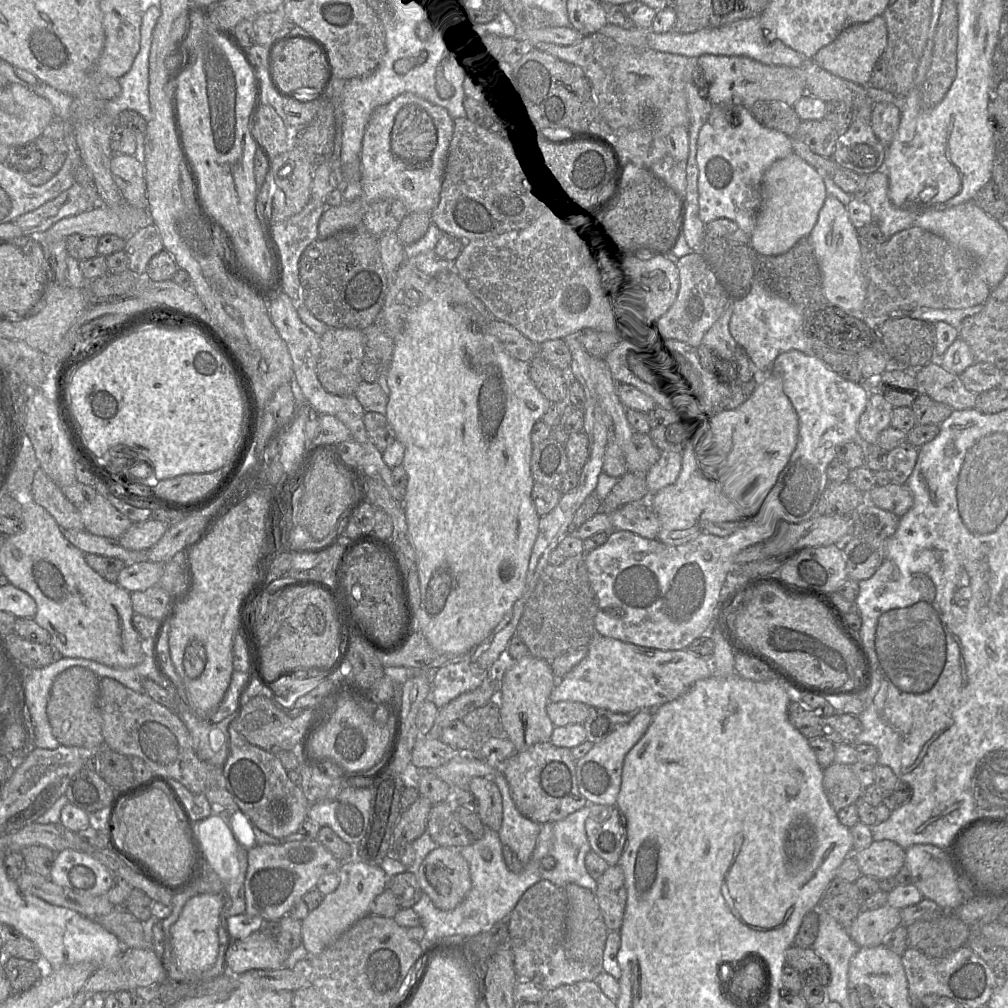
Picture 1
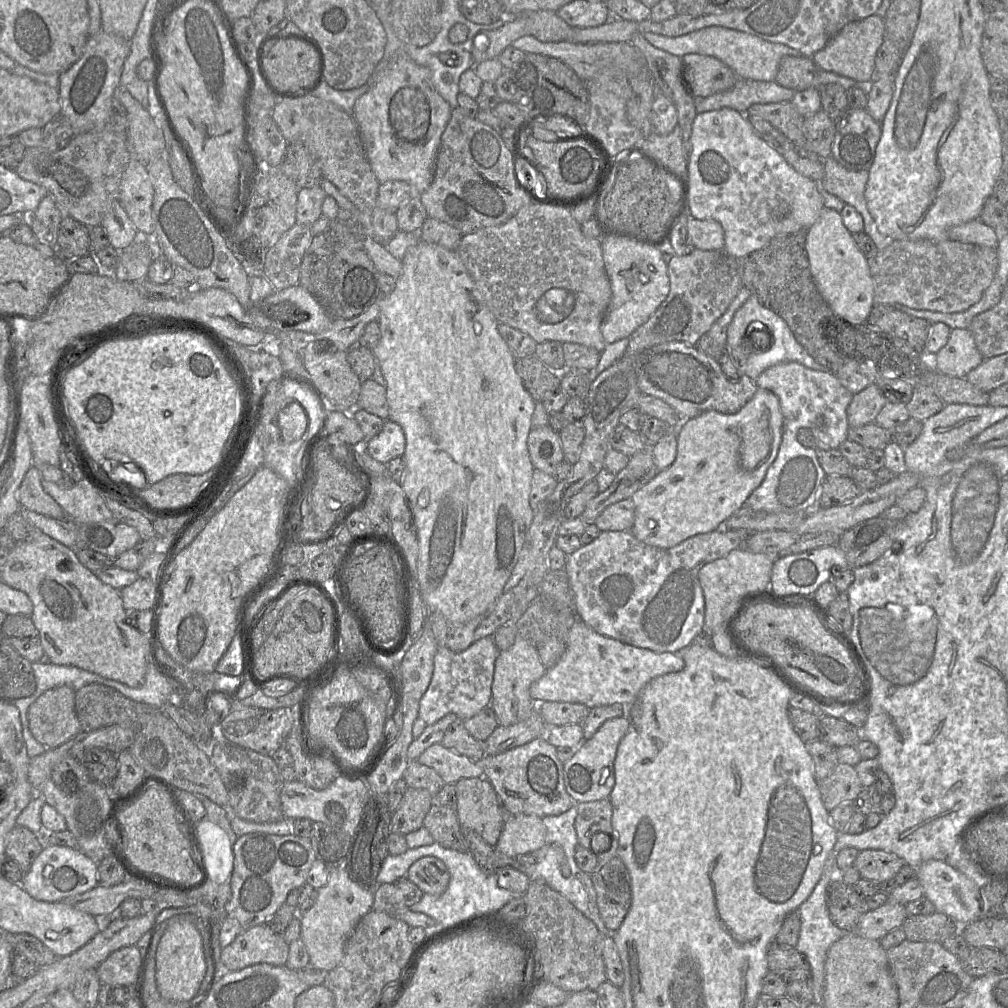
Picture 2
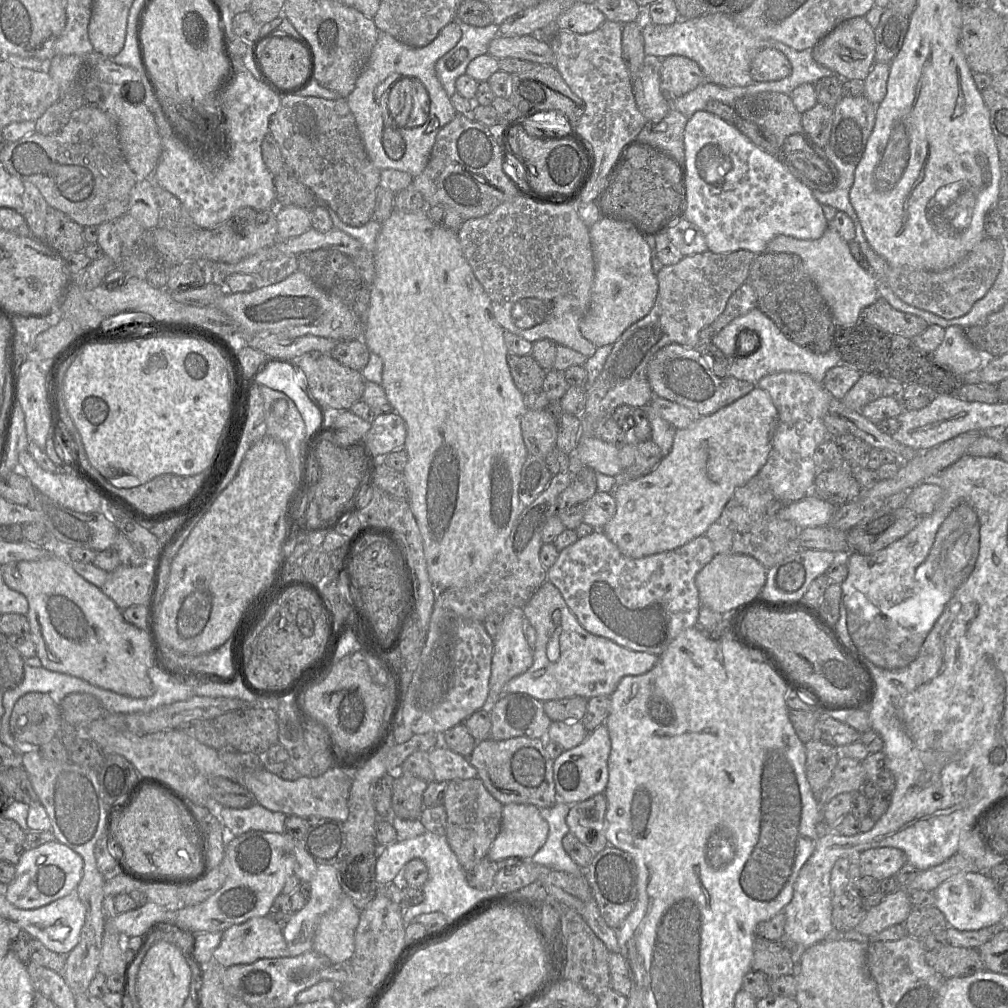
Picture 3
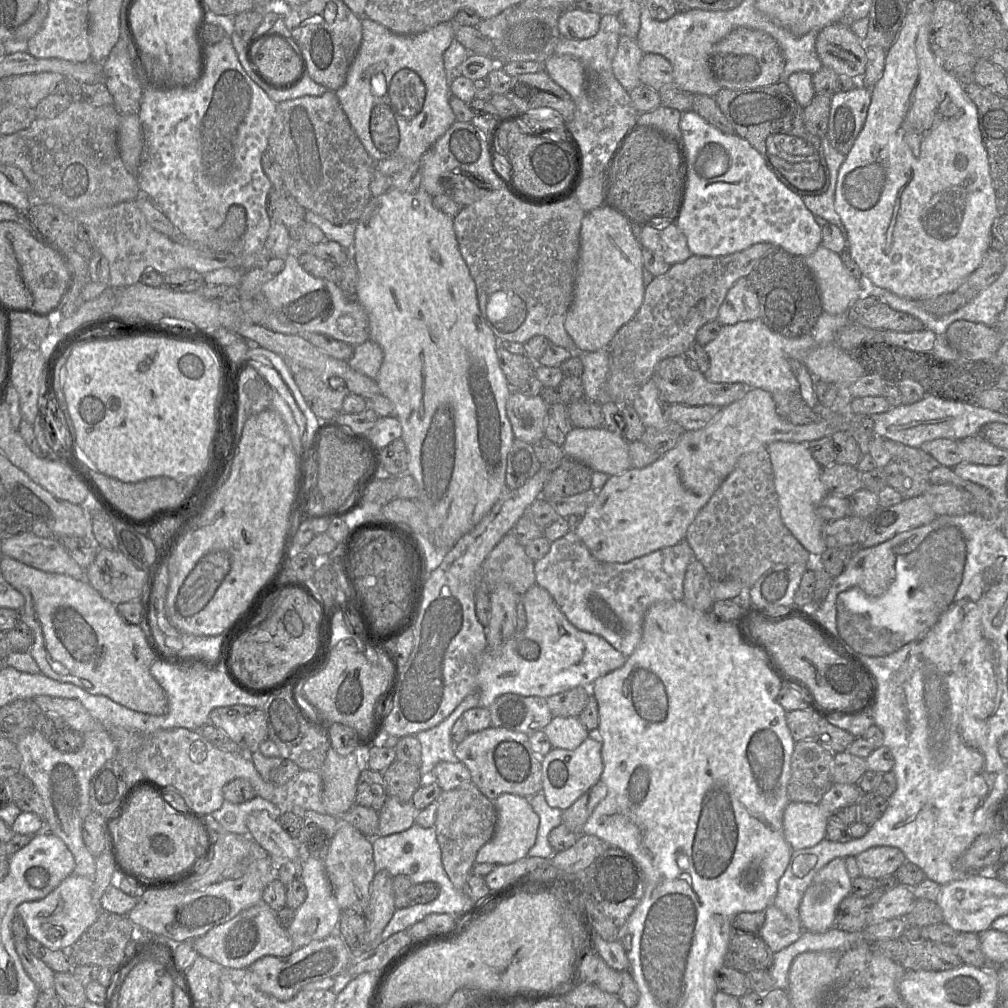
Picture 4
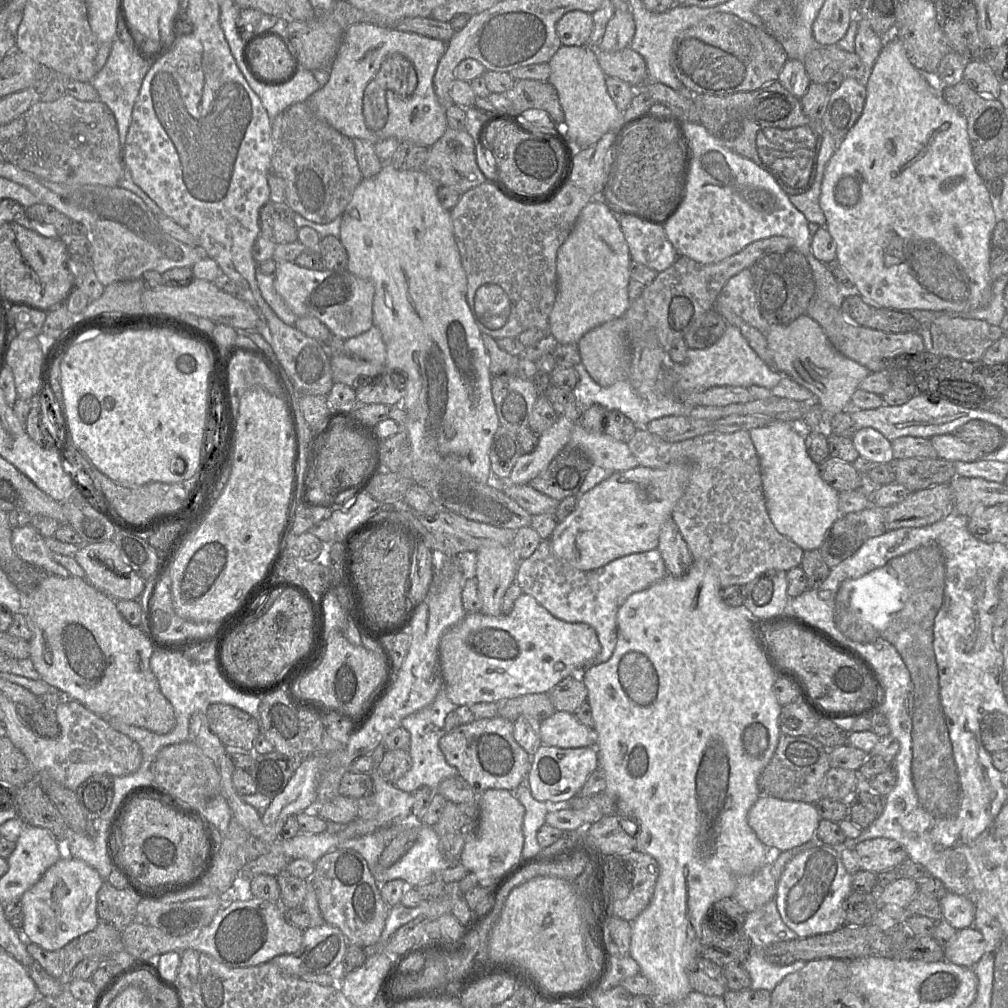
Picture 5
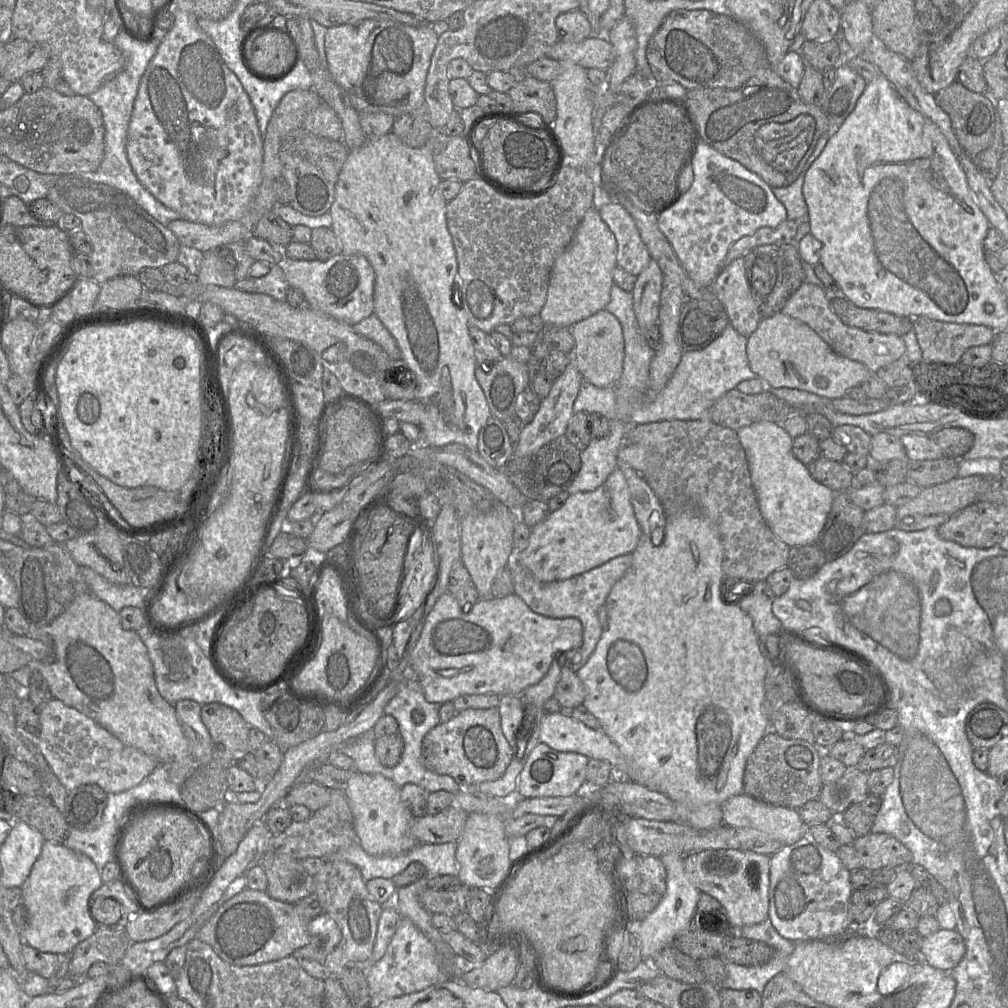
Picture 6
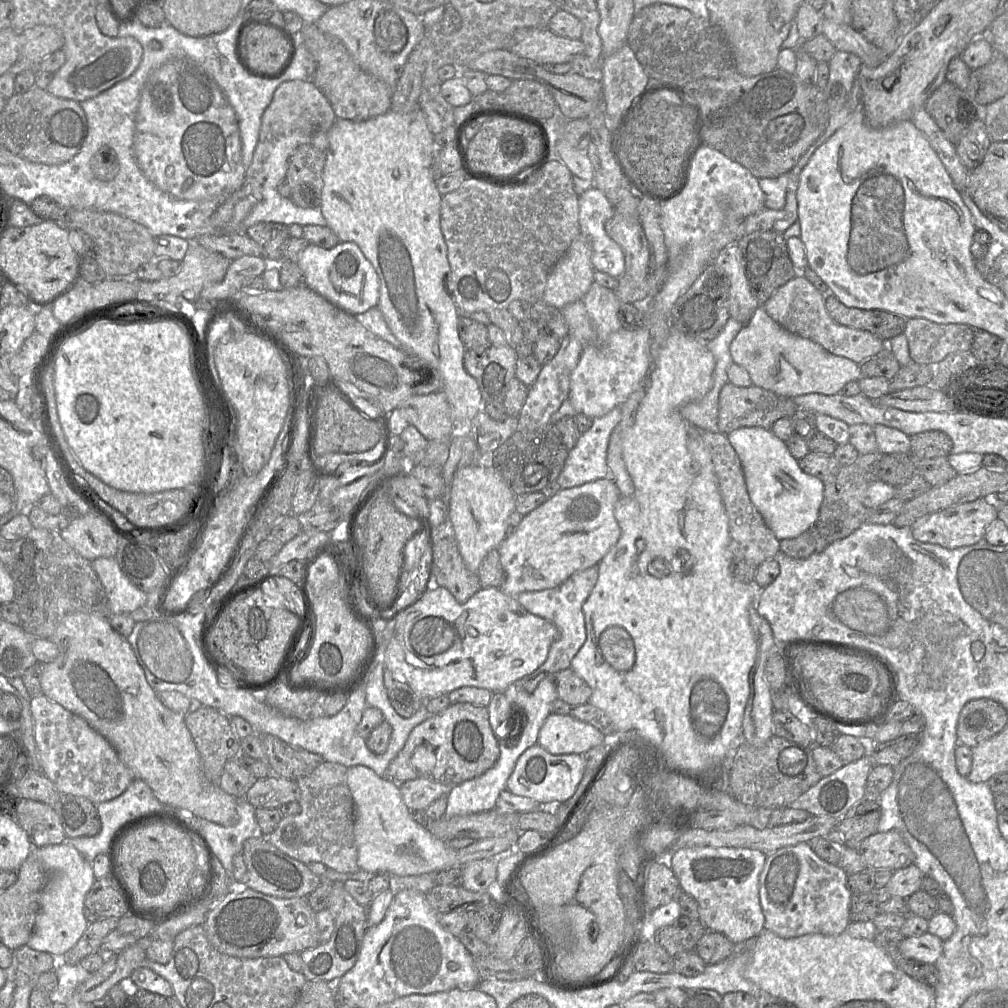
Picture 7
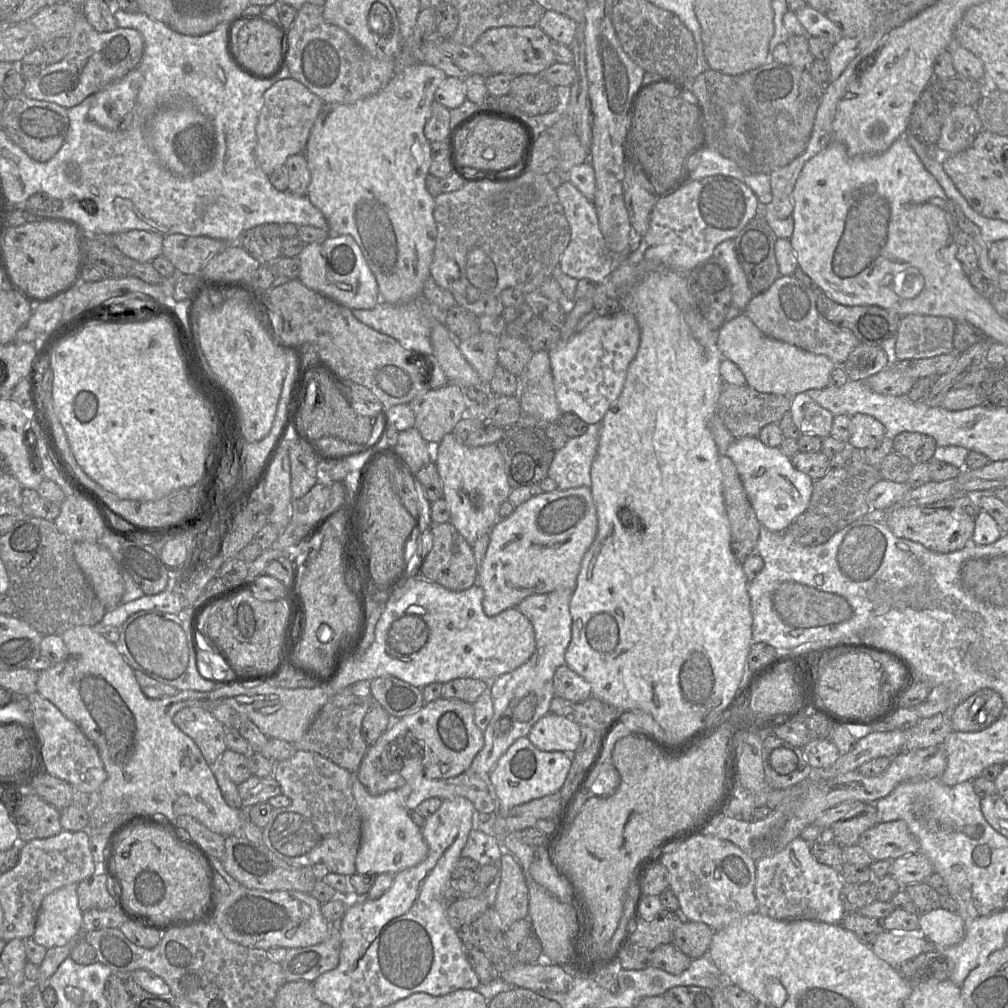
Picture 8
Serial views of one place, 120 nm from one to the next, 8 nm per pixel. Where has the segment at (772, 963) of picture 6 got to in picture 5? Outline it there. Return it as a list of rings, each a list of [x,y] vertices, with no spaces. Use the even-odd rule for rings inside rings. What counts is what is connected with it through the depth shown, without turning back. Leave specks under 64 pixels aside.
[[[753,947],[741,966],[750,975],[750,989],[772,991],[786,975],[802,969],[806,963],[807,961],[798,960],[788,965],[770,964],[763,957],[762,950]]]

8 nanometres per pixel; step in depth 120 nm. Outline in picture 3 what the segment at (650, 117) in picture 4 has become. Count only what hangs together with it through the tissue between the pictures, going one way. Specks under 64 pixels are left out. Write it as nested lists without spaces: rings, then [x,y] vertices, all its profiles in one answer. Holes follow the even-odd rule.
[[[675,109],[660,122],[647,122],[637,136],[644,147],[665,154],[685,166],[684,131],[689,118]]]

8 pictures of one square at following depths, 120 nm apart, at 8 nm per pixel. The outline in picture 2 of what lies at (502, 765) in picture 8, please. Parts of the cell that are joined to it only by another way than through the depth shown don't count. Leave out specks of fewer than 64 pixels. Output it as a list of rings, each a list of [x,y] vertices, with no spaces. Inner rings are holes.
[[[628,716],[605,721],[598,731],[587,739],[574,756],[564,763],[564,783],[575,802],[590,802],[609,798],[615,785],[614,761],[621,739],[630,726]]]

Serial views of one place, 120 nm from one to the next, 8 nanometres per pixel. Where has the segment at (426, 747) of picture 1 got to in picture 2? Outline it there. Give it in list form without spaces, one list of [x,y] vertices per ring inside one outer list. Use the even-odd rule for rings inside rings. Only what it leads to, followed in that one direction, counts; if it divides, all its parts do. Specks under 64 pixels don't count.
[[[442,743],[427,748],[417,759],[423,765],[433,768],[446,783],[455,784],[463,778],[484,776],[483,769],[467,756],[458,754]]]

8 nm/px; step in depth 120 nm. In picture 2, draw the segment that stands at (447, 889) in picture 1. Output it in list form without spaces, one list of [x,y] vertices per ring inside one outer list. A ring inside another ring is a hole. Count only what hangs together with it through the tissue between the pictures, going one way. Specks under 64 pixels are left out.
[[[425,856],[415,861],[406,877],[423,893],[441,895],[448,887],[450,875],[446,865],[434,856]]]

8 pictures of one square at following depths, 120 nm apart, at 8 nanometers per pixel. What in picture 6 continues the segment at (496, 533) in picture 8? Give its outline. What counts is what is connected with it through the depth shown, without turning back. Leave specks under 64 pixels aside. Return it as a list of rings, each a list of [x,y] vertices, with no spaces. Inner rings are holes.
[[[617,468],[596,490],[571,494],[558,510],[531,528],[527,547],[515,554],[515,560],[542,582],[560,581],[580,575],[608,560],[632,553],[642,535],[631,503],[630,490],[623,472]]]

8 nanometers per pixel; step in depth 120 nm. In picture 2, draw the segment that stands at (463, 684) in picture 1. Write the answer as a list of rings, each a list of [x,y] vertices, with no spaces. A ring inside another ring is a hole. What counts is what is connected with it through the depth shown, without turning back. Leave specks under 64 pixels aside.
[[[492,636],[481,638],[460,652],[438,647],[434,656],[432,678],[420,700],[418,717],[429,726],[450,713],[456,714],[463,721],[487,707],[491,701],[494,666],[498,653]]]

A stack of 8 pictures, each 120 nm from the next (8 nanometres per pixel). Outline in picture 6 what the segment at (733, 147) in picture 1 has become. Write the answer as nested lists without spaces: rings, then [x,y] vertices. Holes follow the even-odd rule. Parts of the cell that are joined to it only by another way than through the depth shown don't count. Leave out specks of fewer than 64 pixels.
[[[701,136],[692,167],[694,179],[690,189],[676,205],[657,217],[657,225],[688,276],[700,286],[710,287],[735,241],[761,227],[775,227],[788,216],[770,185],[736,160],[709,146]]]

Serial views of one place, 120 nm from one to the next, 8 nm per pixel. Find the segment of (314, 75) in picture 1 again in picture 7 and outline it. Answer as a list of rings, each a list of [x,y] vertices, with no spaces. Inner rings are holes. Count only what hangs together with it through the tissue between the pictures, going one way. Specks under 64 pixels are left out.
[[[254,25],[244,32],[240,51],[251,70],[260,74],[273,74],[284,65],[289,43],[275,29]]]

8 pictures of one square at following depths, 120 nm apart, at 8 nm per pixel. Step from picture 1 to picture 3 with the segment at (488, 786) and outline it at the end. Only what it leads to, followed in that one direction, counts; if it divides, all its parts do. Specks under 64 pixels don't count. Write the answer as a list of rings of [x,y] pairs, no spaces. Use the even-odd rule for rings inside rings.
[[[478,777],[449,781],[442,805],[447,813],[447,842],[464,871],[472,870],[486,857],[500,831],[504,805],[490,794]]]

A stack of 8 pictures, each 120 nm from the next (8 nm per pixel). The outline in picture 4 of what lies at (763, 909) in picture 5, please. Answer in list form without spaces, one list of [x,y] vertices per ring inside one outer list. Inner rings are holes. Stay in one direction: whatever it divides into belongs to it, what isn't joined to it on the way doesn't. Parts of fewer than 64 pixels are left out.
[[[774,904],[769,905],[764,913],[765,920],[757,934],[774,953],[789,946],[801,936],[801,924],[791,921]]]

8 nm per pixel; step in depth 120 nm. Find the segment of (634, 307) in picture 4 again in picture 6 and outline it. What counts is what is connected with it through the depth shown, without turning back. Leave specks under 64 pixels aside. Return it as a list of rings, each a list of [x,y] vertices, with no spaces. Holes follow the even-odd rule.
[[[590,208],[578,225],[571,243],[557,257],[550,272],[546,302],[540,312],[546,326],[571,328],[577,322],[595,313],[605,310],[610,300],[611,288],[614,285],[612,272],[617,267],[617,242],[598,210]]]

